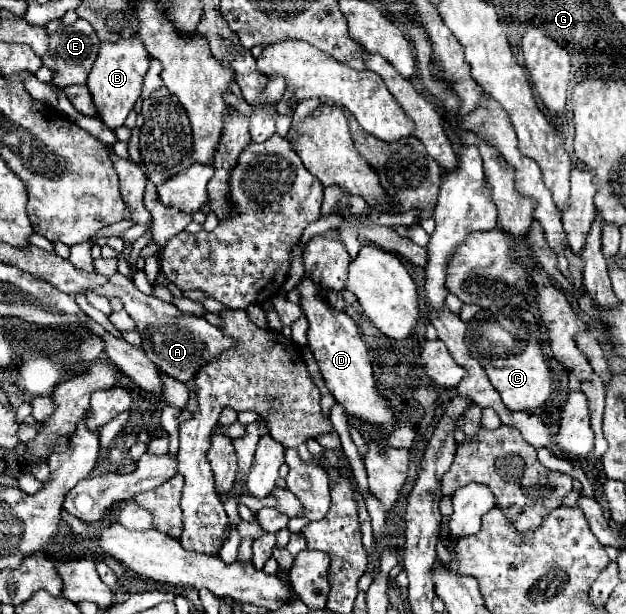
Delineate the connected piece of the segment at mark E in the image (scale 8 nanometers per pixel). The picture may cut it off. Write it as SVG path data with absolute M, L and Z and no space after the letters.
M79 18L71 26L61 26L49 36L49 52L57 62L53 84L59 88L85 84L97 58L97 50L99 38L87 20Z

